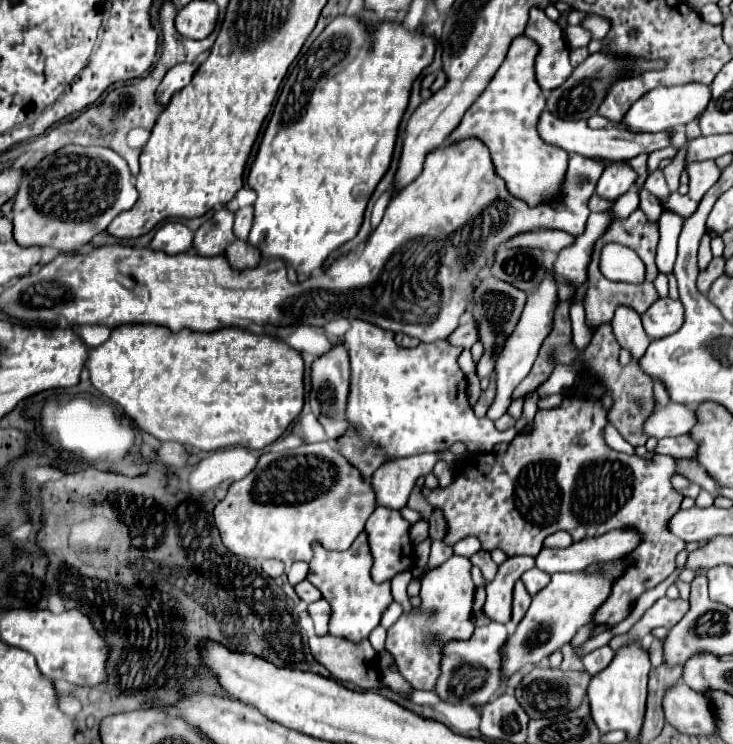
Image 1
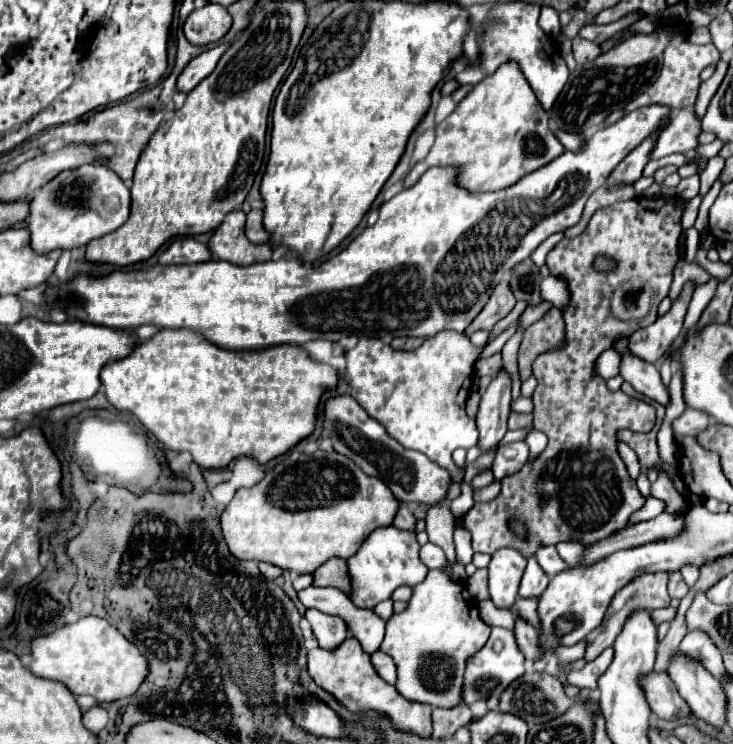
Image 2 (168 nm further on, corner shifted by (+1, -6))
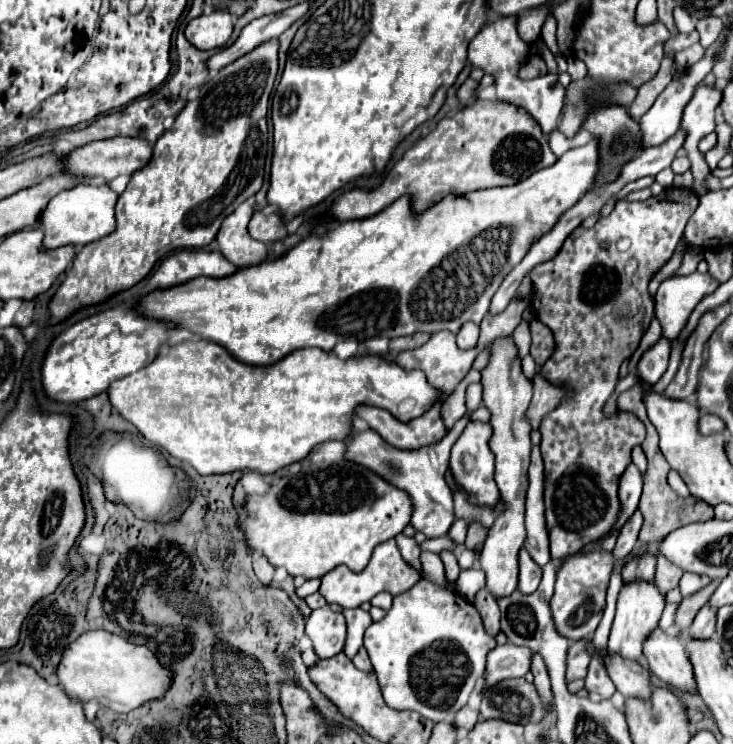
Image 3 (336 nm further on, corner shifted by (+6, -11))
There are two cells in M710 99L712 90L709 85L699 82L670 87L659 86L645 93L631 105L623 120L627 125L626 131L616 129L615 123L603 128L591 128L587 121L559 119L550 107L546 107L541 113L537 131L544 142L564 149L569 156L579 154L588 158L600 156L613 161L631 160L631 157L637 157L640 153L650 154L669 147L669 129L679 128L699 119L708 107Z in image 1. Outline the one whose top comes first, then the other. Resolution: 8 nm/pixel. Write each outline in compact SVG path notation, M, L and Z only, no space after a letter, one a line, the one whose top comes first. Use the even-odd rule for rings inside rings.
M699 82L655 87L631 105L631 109L624 116L623 123L627 125L629 132L635 134L658 133L679 128L699 119L708 107L710 99L712 99L712 90L709 85Z
M546 107L541 113L537 131L544 142L564 149L569 153L569 156L573 154L583 155L583 157L588 158L600 156L613 161L631 160L631 157L637 157L640 153L650 154L658 151L658 149L669 147L671 141L669 130L658 133L635 134L629 132L629 130L619 131L616 129L615 123L603 128L591 128L587 125L587 121L559 119L553 114L550 107Z

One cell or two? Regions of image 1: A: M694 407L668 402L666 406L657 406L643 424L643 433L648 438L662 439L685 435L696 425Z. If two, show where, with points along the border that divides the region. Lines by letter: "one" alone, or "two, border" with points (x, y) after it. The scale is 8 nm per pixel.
A: one

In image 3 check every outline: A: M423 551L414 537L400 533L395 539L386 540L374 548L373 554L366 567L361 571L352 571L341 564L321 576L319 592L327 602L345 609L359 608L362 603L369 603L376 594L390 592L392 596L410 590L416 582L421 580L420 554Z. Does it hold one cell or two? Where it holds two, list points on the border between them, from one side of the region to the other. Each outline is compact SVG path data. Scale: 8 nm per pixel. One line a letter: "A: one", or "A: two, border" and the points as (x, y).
A: two, border (395, 539), (402, 558), (420, 573)

